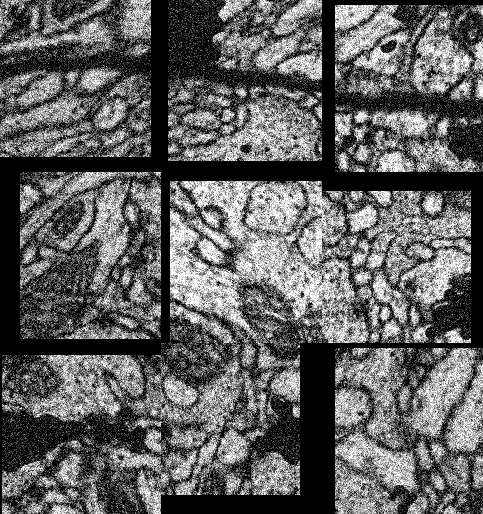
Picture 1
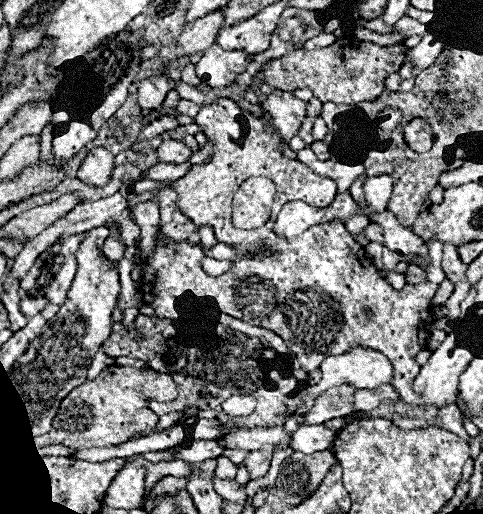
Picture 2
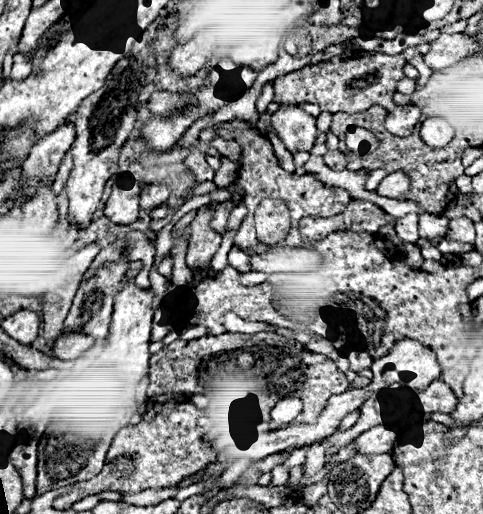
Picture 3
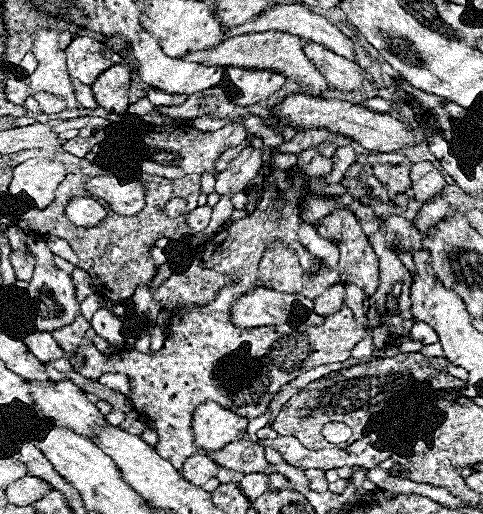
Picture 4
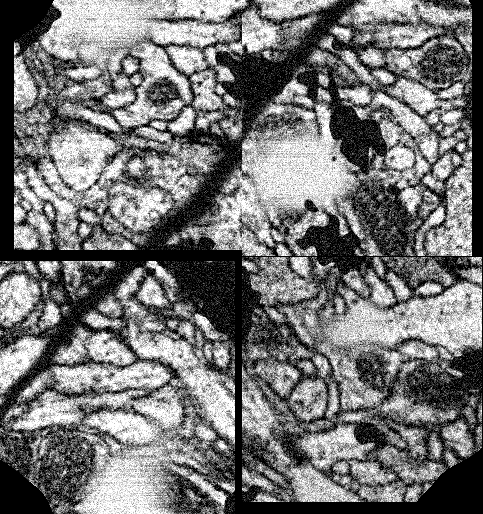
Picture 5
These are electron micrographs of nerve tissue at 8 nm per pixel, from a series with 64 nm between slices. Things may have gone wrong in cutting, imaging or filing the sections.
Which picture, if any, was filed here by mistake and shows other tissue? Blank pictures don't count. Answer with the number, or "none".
none

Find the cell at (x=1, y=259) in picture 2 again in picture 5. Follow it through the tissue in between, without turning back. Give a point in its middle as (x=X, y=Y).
(x=459, y=436)

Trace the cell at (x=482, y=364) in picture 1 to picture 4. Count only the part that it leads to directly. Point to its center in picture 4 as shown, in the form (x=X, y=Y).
(x=78, y=461)

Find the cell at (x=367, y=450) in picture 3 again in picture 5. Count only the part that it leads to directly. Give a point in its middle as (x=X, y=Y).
(x=369, y=56)

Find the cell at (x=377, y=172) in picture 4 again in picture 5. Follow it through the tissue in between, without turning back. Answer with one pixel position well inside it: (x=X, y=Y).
(x=278, y=378)

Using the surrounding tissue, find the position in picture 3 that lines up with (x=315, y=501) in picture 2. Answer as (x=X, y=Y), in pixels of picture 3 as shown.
(x=374, y=507)

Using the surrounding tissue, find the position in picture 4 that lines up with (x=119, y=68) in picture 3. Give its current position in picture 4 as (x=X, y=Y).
(x=402, y=78)

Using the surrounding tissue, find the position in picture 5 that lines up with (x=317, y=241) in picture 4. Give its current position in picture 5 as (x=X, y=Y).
(x=256, y=273)

